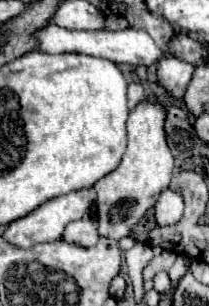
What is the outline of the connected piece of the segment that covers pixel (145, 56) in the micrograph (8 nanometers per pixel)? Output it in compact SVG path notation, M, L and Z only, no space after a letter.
M49 25L41 31L37 31L39 39L39 49L45 53L85 53L85 55L95 55L103 57L115 63L129 63L129 65L155 65L161 57L163 51L159 45L149 37L149 33L141 29L125 29L125 31L97 31L97 33L85 33L85 31L67 31L57 25Z

